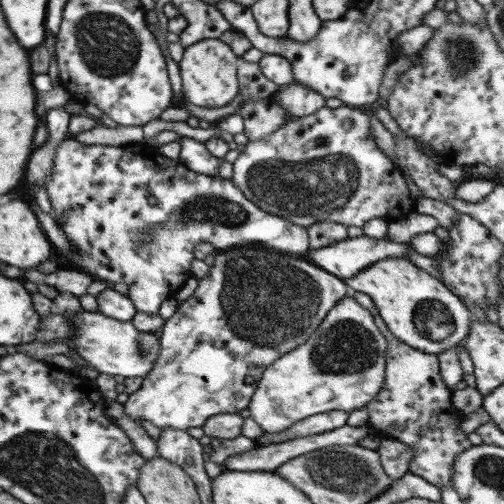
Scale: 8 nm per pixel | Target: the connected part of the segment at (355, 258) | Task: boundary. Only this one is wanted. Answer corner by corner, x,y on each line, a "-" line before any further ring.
361,234
357,238
347,237
321,248
308,248
301,256
307,256
321,270
345,280
378,260
407,258
404,250
403,242
393,242
386,237
373,239

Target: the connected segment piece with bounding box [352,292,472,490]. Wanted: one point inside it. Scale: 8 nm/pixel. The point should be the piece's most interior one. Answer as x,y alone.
413,406

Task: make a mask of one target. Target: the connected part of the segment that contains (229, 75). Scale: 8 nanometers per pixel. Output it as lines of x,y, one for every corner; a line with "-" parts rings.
203,39
183,49
178,69
181,78
181,99
203,108
227,105
238,93
236,56
229,46
219,39

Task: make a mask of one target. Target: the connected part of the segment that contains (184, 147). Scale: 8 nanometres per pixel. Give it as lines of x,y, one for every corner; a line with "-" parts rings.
188,137
179,138
178,161
185,168
205,176
218,176
218,165
223,161
211,156
203,143
195,142

